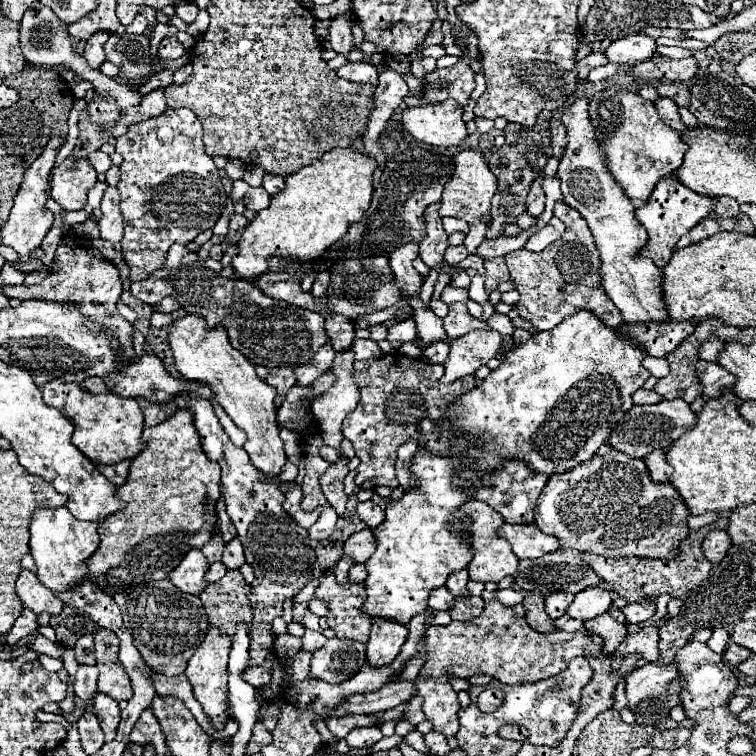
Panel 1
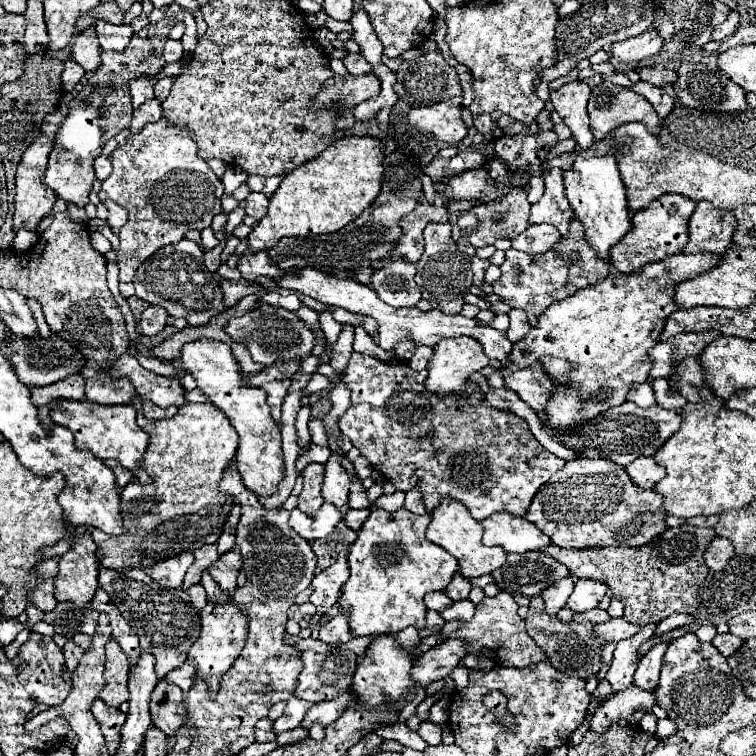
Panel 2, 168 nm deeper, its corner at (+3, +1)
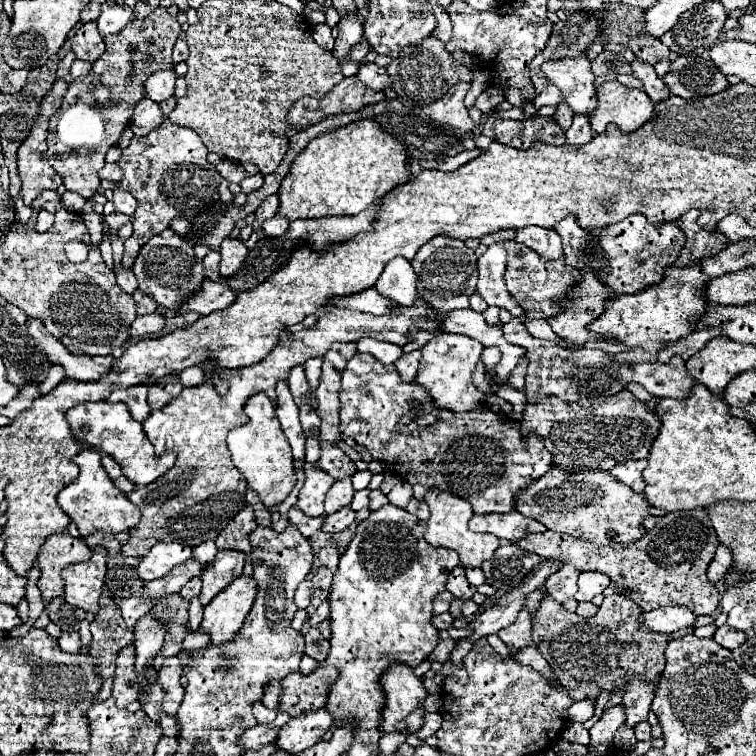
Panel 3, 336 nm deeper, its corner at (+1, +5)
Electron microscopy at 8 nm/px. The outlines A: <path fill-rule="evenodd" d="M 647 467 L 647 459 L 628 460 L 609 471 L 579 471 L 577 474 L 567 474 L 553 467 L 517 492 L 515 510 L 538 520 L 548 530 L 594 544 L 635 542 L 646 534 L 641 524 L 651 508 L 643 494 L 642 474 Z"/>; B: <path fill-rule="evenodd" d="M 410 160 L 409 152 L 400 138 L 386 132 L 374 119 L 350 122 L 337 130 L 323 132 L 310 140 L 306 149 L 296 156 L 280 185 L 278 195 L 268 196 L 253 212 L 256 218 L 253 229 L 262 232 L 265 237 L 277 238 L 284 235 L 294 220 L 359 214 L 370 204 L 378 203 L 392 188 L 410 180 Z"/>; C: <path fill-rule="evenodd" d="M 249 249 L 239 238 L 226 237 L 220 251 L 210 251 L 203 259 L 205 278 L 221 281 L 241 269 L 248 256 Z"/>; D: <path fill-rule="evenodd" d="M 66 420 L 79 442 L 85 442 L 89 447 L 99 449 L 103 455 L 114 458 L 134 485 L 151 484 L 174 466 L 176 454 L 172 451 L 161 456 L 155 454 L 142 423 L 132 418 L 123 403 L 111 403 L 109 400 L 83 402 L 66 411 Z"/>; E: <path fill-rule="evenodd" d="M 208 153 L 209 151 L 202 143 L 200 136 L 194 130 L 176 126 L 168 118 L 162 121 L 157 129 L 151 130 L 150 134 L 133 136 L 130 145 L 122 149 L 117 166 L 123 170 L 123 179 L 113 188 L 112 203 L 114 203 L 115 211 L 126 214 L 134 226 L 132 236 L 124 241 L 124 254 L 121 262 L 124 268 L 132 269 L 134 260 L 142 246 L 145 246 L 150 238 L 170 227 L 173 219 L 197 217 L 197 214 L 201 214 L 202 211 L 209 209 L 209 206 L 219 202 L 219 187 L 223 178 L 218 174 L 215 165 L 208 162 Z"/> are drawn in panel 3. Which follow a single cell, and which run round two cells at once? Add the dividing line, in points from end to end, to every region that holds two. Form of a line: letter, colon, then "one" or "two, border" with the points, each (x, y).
A: two, border (609, 470), (609, 473), (615, 479), (625, 483), (631, 489), (642, 493)
B: two, border (278, 195), (278, 207), (275, 213), (260, 225), (261, 231)
C: two, border (220, 251), (218, 271), (221, 279)
D: one
E: two, border (115, 186), (127, 189), (136, 201), (135, 209), (129, 217)

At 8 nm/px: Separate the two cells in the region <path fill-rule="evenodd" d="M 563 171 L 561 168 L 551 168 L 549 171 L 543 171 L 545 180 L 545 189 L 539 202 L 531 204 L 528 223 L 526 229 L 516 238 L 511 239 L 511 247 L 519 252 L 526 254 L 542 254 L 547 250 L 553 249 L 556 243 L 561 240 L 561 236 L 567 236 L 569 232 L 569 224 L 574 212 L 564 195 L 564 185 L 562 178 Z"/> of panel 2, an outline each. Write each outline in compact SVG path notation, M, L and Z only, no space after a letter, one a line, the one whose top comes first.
M557 167L543 171L546 188L539 202L531 204L528 223L529 225L553 224L561 236L567 236L574 212L564 195L562 174L562 169Z
M553 224L529 225L516 238L511 239L511 247L526 254L542 254L553 249L561 240L561 234Z

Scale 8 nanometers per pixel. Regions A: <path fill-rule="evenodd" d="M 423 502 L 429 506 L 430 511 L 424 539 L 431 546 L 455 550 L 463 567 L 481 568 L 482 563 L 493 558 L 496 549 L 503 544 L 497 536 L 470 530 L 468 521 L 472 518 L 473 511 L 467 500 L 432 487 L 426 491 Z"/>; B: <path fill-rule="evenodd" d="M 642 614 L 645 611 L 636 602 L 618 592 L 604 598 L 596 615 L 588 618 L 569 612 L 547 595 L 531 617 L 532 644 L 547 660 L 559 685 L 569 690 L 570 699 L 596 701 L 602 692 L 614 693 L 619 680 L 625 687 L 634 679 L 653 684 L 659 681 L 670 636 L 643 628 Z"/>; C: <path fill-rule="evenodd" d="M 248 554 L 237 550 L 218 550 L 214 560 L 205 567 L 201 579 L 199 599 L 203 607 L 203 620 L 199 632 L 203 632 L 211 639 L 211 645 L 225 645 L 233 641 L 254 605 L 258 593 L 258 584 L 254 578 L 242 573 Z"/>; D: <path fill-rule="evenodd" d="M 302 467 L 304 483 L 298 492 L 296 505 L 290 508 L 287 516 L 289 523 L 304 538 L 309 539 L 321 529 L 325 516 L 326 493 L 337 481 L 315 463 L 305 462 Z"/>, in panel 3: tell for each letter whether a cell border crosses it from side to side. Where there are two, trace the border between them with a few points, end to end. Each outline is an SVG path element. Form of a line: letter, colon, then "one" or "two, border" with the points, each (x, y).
A: one
B: one
C: two, border (242, 574), (230, 581), (205, 607)
D: two, border (294, 505), (310, 516), (319, 515), (322, 517)

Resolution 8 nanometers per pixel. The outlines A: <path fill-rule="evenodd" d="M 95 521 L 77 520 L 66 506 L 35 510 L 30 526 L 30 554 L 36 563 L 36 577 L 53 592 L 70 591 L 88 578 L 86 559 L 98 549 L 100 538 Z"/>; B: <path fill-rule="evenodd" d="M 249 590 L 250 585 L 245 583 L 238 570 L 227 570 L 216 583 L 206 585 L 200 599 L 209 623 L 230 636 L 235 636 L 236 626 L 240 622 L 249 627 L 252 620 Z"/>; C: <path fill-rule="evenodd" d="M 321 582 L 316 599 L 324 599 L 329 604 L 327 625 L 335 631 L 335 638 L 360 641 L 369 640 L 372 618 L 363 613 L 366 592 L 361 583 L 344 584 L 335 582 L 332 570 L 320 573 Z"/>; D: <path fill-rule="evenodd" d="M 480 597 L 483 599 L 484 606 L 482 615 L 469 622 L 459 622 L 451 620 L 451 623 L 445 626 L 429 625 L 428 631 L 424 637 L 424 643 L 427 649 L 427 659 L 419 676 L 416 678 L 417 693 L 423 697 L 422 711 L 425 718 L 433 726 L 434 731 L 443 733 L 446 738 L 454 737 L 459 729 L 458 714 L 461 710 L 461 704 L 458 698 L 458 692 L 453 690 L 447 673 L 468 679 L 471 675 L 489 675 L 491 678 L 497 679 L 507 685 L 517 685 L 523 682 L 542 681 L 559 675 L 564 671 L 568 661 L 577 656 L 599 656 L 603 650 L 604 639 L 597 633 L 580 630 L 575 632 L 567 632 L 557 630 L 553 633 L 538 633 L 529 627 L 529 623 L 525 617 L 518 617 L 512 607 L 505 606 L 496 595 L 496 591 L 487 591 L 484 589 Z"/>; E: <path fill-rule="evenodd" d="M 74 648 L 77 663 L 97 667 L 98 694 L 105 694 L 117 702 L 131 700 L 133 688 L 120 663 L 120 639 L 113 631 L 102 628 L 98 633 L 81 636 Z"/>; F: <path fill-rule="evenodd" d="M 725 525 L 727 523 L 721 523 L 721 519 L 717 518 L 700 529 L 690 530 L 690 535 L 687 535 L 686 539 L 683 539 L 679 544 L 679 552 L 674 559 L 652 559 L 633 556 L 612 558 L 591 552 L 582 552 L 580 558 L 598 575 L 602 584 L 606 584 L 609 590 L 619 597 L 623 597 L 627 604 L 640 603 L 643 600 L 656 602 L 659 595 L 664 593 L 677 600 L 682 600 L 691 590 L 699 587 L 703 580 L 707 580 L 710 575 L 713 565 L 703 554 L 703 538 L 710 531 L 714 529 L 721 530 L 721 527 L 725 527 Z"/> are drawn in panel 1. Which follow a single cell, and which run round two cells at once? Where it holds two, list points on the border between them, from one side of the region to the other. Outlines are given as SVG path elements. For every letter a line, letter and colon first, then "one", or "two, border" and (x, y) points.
A: one
B: one
C: one
D: one
E: two, border (94, 634), (93, 644), (96, 665)
F: one

